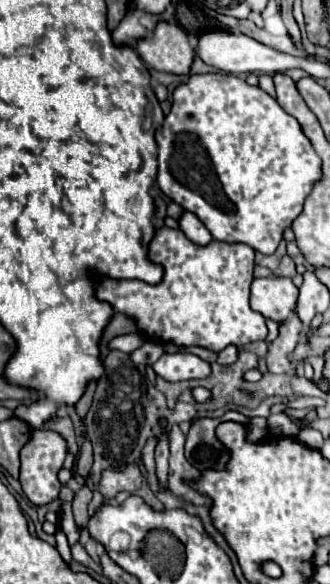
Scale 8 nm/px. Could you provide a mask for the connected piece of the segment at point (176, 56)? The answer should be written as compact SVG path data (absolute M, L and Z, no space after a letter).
M158 21L148 37L138 39L136 51L152 69L176 75L186 75L194 59L188 33L178 23L168 21Z

